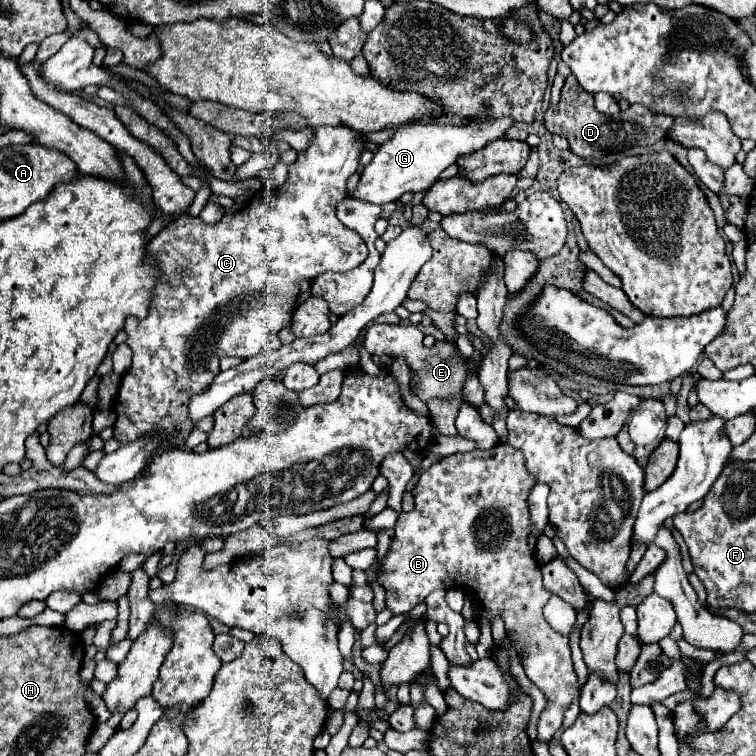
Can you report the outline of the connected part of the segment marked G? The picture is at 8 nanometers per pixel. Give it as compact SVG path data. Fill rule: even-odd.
M512 118L498 120L472 120L468 126L430 126L430 124L410 124L394 132L394 136L378 146L372 162L362 170L358 186L352 194L354 200L370 204L386 204L398 200L406 192L426 192L440 176L444 168L454 164L458 156L476 152L488 142L502 138L504 132L514 124Z

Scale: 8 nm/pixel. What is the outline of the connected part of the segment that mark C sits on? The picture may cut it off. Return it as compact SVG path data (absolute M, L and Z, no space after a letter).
M338 126L338 128L316 128L314 130L312 144L308 146L308 150L306 152L300 152L298 158L296 158L296 162L288 168L286 182L278 189L264 190L264 195L268 194L270 196L261 198L255 195L242 210L238 210L232 216L224 216L214 226L212 224L204 224L200 218L194 218L194 216L180 216L178 220L174 220L172 224L168 224L156 238L152 238L146 244L146 252L150 252L150 256L154 256L154 260L158 260L158 270L162 272L162 280L154 288L154 296L152 296L152 304L150 304L148 316L142 318L142 320L138 320L134 316L128 316L126 318L126 324L124 324L124 330L128 334L128 346L132 348L134 358L132 358L130 370L122 376L122 384L120 384L116 402L114 402L114 412L116 412L114 438L120 444L128 444L128 442L134 442L140 436L162 432L162 436L174 436L172 448L182 448L184 442L186 442L186 438L188 438L188 432L192 430L190 428L192 426L190 424L190 416L188 416L188 410L186 410L186 402L190 402L190 396L196 396L198 392L204 392L212 384L212 380L220 372L220 358L222 356L234 356L234 358L240 358L240 360L248 360L248 358L252 358L252 356L256 356L260 352L272 352L272 350L280 348L278 334L292 320L292 310L294 310L296 298L300 294L300 282L302 280L314 280L318 274L328 272L328 270L332 270L332 272L348 272L348 270L354 270L358 264L362 264L366 260L368 248L366 248L364 240L354 230L346 228L336 218L336 204L340 200L344 200L346 194L348 194L346 192L346 180L350 178L352 172L356 172L362 150L364 150L362 136L356 134L356 132L352 132L346 126Z

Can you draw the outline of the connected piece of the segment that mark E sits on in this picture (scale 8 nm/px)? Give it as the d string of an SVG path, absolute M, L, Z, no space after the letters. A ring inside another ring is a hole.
M372 324L368 330L366 330L366 336L364 336L364 348L370 352L370 354L376 354L376 356L402 356L406 358L408 366L414 370L414 388L412 392L422 398L422 400L428 400L432 396L436 398L452 398L456 394L456 390L462 390L464 386L464 380L468 378L468 366L454 354L456 346L454 344L448 344L448 342L436 342L432 348L426 348L422 346L422 340L424 340L424 334L420 332L418 326L414 324Z

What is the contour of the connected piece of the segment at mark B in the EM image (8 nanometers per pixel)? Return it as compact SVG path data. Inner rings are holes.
M500 442L498 448L490 452L466 452L452 454L444 460L432 464L420 474L414 496L414 510L398 514L396 536L390 544L390 550L382 562L382 572L376 572L376 580L386 588L386 606L394 614L410 612L416 604L438 588L464 588L478 594L477 620L486 618L490 624L496 616L504 620L504 628L514 636L516 650L520 652L520 662L526 670L526 676L544 692L548 704L538 720L538 742L546 744L562 728L564 710L574 698L578 698L580 688L574 674L568 638L560 632L554 632L546 622L542 608L550 600L550 592L542 584L540 562L534 558L534 550L528 546L528 536L532 528L528 512L528 496L536 486L534 474L526 470L526 460L522 452L512 448L506 442Z

